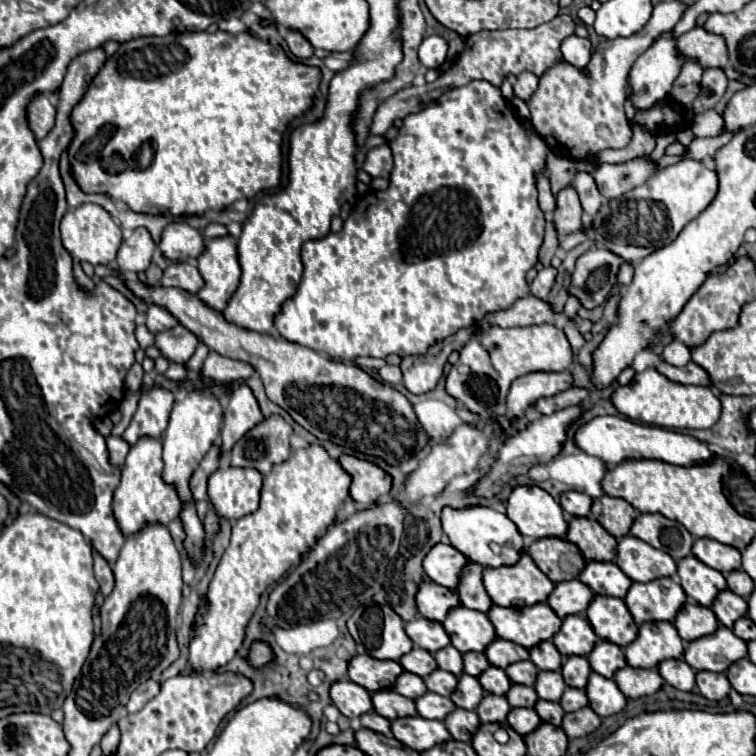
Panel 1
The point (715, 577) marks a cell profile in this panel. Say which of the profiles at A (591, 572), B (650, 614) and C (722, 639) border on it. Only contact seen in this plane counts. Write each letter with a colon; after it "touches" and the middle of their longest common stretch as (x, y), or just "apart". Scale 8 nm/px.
A: apart
B: touches (683, 588)
C: apart

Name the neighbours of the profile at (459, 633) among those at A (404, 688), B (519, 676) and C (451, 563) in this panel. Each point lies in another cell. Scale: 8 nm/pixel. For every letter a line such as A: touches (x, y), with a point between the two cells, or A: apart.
A: apart
B: apart
C: apart

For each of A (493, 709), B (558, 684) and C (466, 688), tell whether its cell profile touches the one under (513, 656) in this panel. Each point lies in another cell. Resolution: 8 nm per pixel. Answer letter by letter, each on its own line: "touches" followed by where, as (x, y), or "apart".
A: apart
B: apart
C: apart

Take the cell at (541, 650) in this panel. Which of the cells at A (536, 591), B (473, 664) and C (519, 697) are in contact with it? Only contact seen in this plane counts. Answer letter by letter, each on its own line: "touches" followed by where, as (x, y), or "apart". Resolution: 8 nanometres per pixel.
A: apart
B: apart
C: apart

